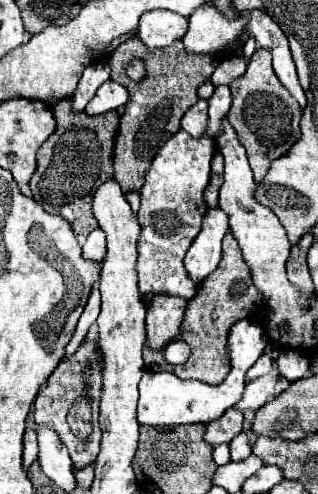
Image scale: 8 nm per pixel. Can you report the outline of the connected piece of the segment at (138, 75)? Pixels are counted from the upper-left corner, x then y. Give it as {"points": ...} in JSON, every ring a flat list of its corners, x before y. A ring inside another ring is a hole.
{"points":[[132,59,126,67,126,73,128,77,134,81,134,83,140,83,140,79,146,77,146,65,144,65,144,59]]}

